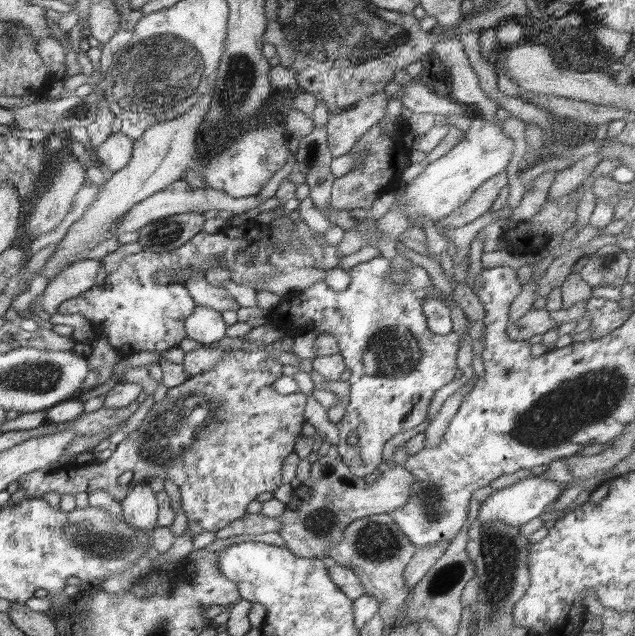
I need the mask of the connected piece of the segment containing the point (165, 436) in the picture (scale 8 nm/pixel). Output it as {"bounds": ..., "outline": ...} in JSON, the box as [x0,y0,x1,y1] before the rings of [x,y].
{"bounds":[18,345,306,537],"outline":[[[262,345],[257,352],[243,349],[231,350],[210,372],[190,377],[184,384],[174,386],[166,392],[164,400],[155,402],[139,428],[128,432],[128,437],[114,447],[115,452],[107,461],[70,465],[64,469],[44,473],[34,471],[18,477],[19,488],[24,488],[26,498],[42,499],[46,492],[72,494],[104,490],[106,494],[121,502],[126,498],[128,489],[118,488],[118,478],[124,472],[132,472],[130,487],[148,484],[151,478],[172,480],[177,484],[182,496],[182,508],[188,517],[187,530],[192,537],[204,532],[222,530],[231,522],[243,518],[247,507],[259,494],[274,492],[282,484],[281,470],[286,456],[295,452],[295,443],[302,437],[305,421],[306,394],[280,395],[273,385],[283,376],[282,364],[266,351]]]}

